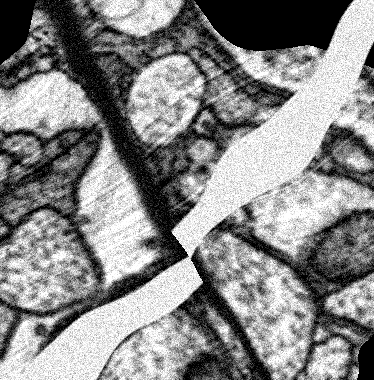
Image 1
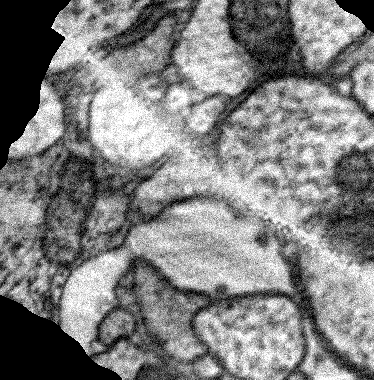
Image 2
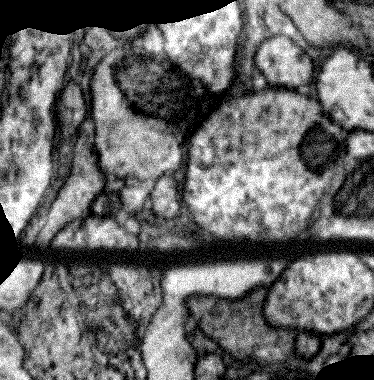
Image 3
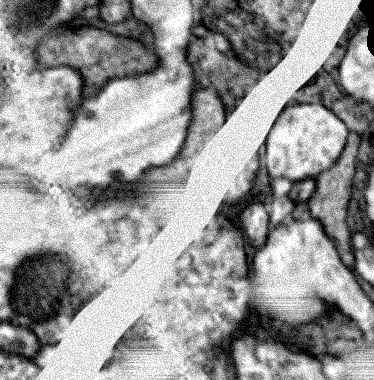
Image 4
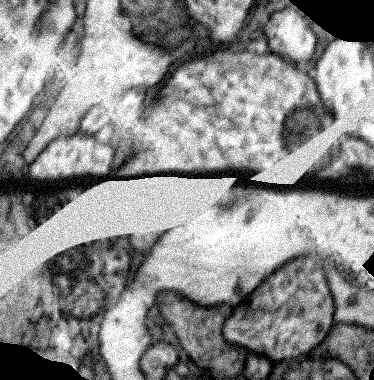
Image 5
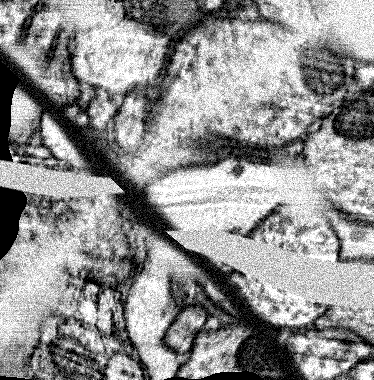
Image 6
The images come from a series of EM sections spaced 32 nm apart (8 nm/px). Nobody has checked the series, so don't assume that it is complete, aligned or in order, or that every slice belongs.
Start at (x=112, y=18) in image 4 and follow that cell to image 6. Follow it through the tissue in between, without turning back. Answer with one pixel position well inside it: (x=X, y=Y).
(x=187, y=326)

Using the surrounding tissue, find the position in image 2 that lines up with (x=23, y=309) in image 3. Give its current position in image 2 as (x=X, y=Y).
(x=12, y=160)

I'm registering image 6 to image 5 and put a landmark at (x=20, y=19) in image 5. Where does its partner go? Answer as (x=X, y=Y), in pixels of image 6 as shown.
(x=6, y=28)

